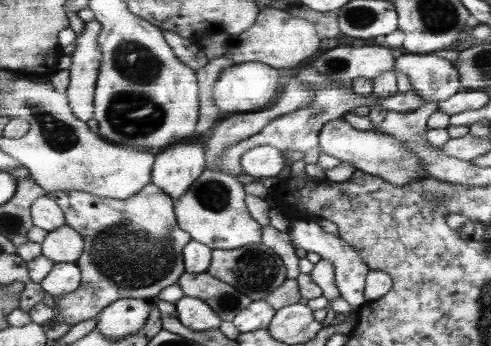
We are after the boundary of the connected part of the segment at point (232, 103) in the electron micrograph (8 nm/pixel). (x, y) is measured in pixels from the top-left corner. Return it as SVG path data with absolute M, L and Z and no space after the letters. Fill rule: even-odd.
M250 62L233 65L215 86L216 104L222 112L246 112L268 104L278 92L280 74L271 65Z

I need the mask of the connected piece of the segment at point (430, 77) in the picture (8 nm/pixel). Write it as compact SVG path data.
M403 51L396 61L397 70L409 76L413 89L426 101L446 100L462 90L457 68L444 58Z

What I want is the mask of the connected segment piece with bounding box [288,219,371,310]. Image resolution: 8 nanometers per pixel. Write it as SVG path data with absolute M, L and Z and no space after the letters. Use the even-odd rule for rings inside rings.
M295 219L288 230L290 235L291 245L304 249L308 252L318 253L322 259L330 260L334 265L334 280L340 297L348 302L352 310L358 310L364 307L366 299L364 299L364 288L366 278L371 268L368 265L363 255L360 255L358 249L352 244L348 244L339 235L332 235L322 230L322 227L316 223L316 220L311 219Z

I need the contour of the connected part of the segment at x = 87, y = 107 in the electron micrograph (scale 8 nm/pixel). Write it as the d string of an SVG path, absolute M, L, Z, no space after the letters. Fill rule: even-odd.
M99 20L87 22L86 30L79 35L76 50L71 55L73 65L70 68L71 85L67 95L75 115L84 121L95 117L95 98L104 64L103 49L99 45L102 32L103 24Z

